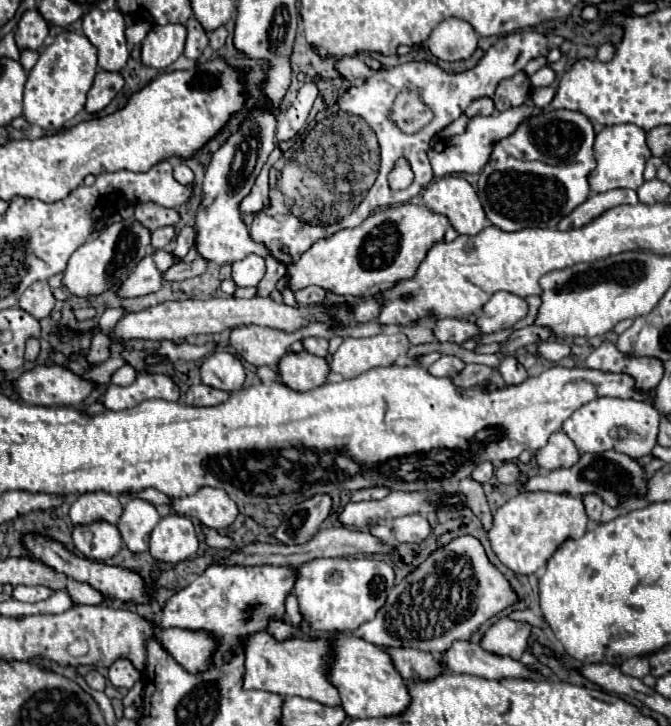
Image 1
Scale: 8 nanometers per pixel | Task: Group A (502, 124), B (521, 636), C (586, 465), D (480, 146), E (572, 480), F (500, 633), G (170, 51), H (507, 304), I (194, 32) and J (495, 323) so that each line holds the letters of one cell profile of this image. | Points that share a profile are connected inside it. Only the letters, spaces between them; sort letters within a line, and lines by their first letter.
A D
B F
C E
G
H J
I

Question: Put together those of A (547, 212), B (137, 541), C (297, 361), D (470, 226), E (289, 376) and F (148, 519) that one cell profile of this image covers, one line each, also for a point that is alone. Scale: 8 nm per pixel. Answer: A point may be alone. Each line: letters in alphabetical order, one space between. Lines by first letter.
A
B F
C E
D

